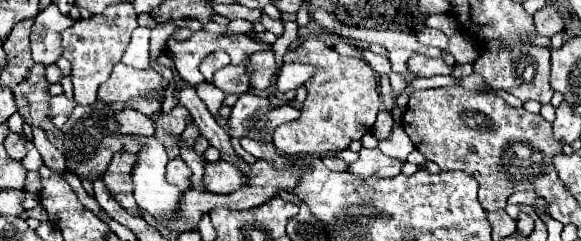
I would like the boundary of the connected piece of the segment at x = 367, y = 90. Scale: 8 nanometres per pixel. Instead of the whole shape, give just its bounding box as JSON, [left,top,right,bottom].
[273,40,381,156]

